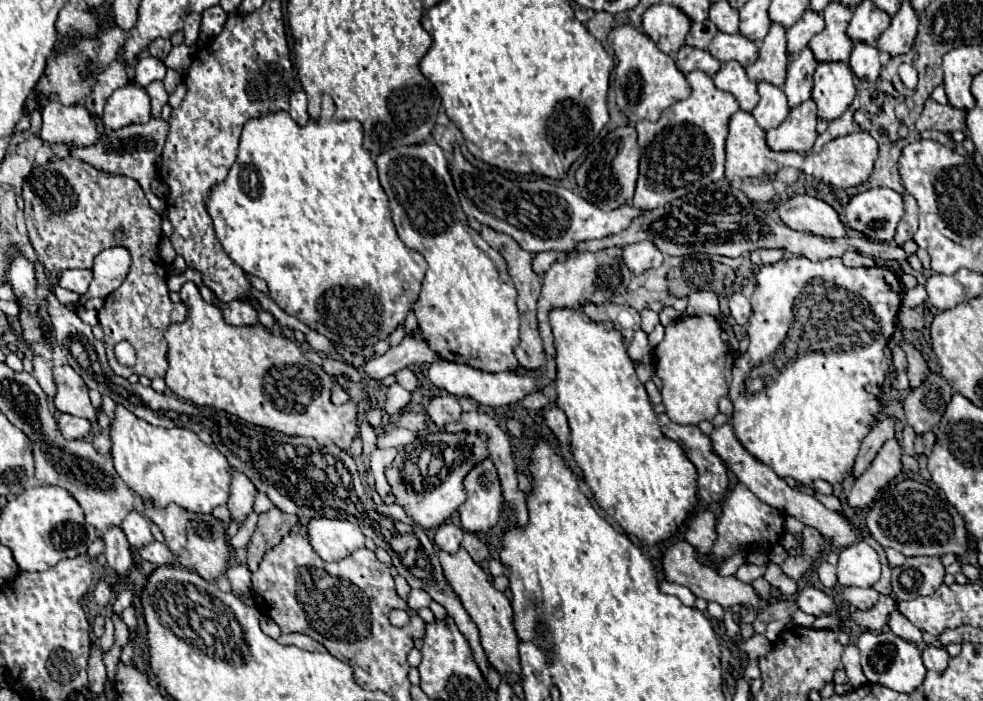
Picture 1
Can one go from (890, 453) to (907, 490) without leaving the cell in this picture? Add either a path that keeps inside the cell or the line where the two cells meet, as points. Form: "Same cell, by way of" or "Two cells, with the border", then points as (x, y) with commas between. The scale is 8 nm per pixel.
Two cells, with the border (870, 507), (875, 501), (875, 498), (879, 495), (879, 492), (883, 490), (883, 488), (889, 486), (889, 484), (894, 483), (894, 481), (896, 480)

